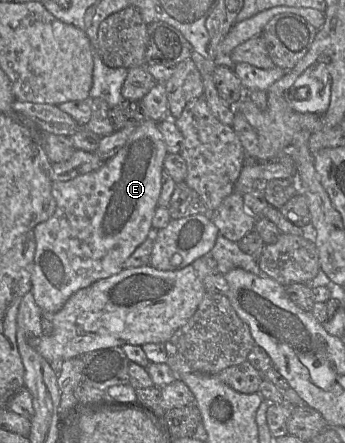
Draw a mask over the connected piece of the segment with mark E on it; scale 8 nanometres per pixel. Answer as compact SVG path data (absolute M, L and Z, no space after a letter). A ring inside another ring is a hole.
M146 119L136 127L116 155L98 170L72 180L52 183L54 212L34 228L35 251L31 275L31 291L42 311L43 334L52 330L50 316L58 312L74 293L119 273L136 248L154 234L152 219L158 206L163 163L168 153L158 124Z

